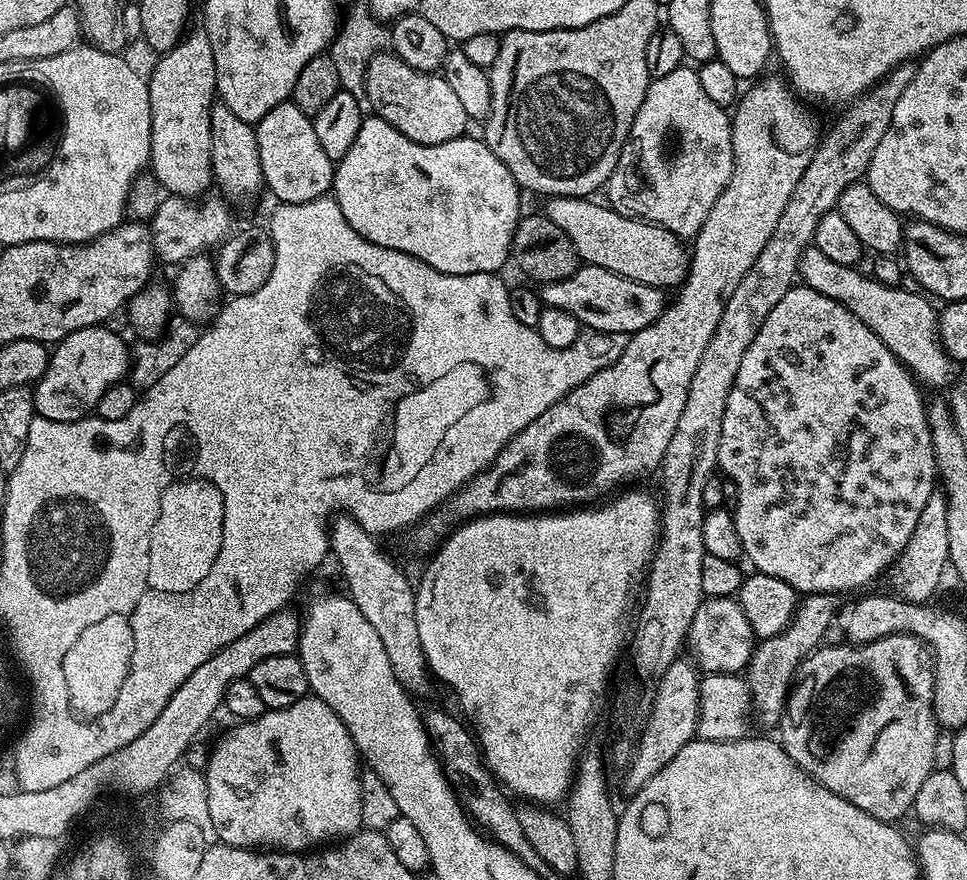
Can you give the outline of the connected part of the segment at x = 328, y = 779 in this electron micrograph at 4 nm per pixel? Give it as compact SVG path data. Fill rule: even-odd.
M309 694L290 706L266 710L258 718L235 726L217 742L216 749L211 749L208 765L202 772L219 843L253 850L307 852L361 831L362 761L356 743L350 738L350 730L346 730L326 702Z

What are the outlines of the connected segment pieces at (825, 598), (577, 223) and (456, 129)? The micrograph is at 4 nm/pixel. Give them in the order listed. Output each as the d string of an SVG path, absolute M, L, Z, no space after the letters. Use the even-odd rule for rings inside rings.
M813 592L805 595L796 605L792 622L782 634L774 638L759 641L746 669L748 689L752 691L754 720L760 724L779 725L784 717L784 708L788 705L788 694L796 679L800 663L825 643L824 635L828 627L833 627L842 607L839 595L830 592Z
M554 196L543 201L543 215L550 218L550 222L554 222L554 226L558 226L558 230L562 230L562 234L566 234L570 238L570 242L574 246L574 250L579 254L584 264L593 264L594 266L602 266L606 270L610 270L614 274L622 274L626 278L630 278L634 282L642 282L646 286L654 286L655 288L663 288L665 290L679 289L680 285L688 276L688 265L690 263L690 252L686 247L685 241L681 237L675 236L670 230L666 230L661 224L650 224L647 220L635 220L629 216L624 216L620 212L615 212L607 203L595 204L595 199L585 198L582 196Z
M391 50L377 53L369 62L365 74L365 94L367 107L372 107L375 115L390 122L390 126L414 142L441 144L464 135L468 115L443 75L414 70L414 66L406 66L406 62L402 62L402 58Z

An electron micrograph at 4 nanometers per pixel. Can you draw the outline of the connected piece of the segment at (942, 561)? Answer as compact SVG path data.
M933 490L930 498L926 498L926 506L922 509L922 518L918 518L918 526L914 526L914 534L906 544L900 556L886 573L886 581L893 588L899 599L910 604L927 605L928 600L936 592L940 579L944 576L944 568L949 567L948 551L950 550L950 533L946 522L948 499L943 491Z

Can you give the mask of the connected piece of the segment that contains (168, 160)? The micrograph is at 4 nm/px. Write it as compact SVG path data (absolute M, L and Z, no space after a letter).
M196 26L196 29L185 31L176 45L169 52L163 53L159 57L160 60L152 68L152 73L147 73L148 93L150 94L150 172L156 177L156 181L165 193L174 196L186 196L189 198L200 198L205 195L214 184L212 174L212 159L210 158L210 110L214 101L217 99L216 91L216 71L214 70L214 54L210 50L210 38L205 34L203 27Z

